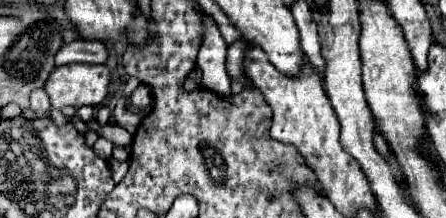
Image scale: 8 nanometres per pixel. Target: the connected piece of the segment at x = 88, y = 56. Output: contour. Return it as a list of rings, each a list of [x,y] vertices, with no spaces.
[[[77,39],[69,45],[63,45],[61,51],[55,55],[55,67],[69,63],[105,63],[105,61],[107,47],[101,45],[101,41]]]

